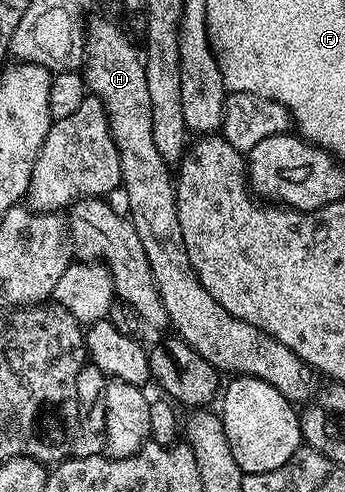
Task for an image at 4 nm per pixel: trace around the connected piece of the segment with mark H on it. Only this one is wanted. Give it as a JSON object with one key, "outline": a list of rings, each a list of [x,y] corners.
{"outline":[[[96,20],[86,28],[86,55],[82,65],[82,75],[87,91],[97,96],[104,104],[108,115],[108,125],[116,139],[116,149],[120,159],[120,182],[122,193],[128,199],[127,215],[132,221],[134,230],[138,230],[138,239],[142,241],[142,250],[146,250],[146,258],[150,262],[150,270],[154,274],[154,282],[158,286],[158,294],[162,298],[162,306],[166,306],[168,323],[171,331],[179,339],[186,341],[195,352],[210,366],[214,366],[221,374],[231,374],[233,377],[253,376],[262,382],[270,382],[286,399],[291,400],[293,405],[300,406],[311,401],[313,371],[304,361],[294,354],[278,338],[258,330],[258,326],[250,326],[250,322],[242,322],[242,318],[234,318],[202,286],[194,266],[190,266],[190,254],[186,254],[186,241],[182,239],[182,226],[178,222],[178,210],[176,209],[176,186],[173,173],[169,165],[164,163],[162,154],[158,154],[154,146],[154,134],[152,133],[152,119],[150,118],[150,90],[146,86],[146,70],[141,53],[124,37],[123,32],[104,20]]]}

